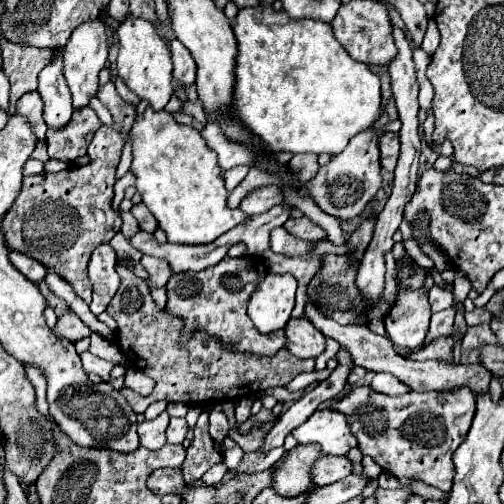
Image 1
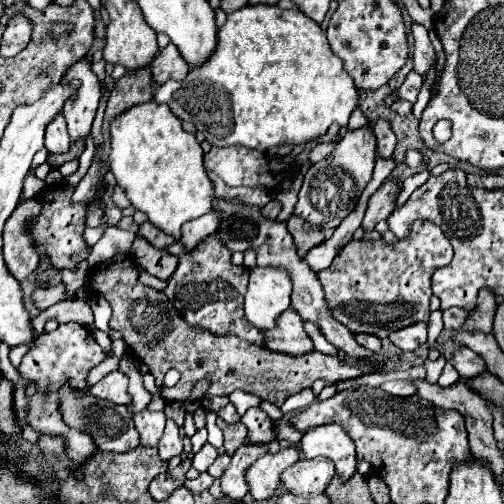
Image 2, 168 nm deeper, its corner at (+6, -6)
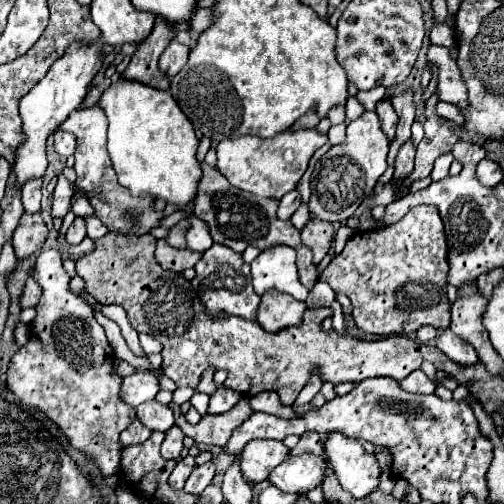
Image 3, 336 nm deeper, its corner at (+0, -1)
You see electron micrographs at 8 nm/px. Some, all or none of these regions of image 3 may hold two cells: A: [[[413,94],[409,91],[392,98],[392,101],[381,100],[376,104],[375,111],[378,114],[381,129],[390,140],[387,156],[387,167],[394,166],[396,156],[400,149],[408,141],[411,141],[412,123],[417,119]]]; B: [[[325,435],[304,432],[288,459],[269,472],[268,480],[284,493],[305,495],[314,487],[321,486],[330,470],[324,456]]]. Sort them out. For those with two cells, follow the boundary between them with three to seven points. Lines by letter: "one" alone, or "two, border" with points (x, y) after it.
A: two, border (391, 101), (390, 104), (398, 118), (391, 142)
B: two, border (289, 456), (304, 452), (323, 456)

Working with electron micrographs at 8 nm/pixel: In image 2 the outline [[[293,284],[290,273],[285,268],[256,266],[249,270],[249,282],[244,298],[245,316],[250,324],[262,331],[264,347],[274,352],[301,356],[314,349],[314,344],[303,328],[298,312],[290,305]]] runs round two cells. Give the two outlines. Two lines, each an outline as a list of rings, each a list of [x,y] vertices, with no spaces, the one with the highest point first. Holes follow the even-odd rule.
[[[256,266],[249,270],[244,298],[245,316],[258,330],[275,328],[276,319],[290,305],[293,284],[285,268]]]
[[[291,307],[278,316],[275,328],[263,330],[262,334],[264,347],[274,352],[301,356],[314,349],[303,328],[301,316]]]

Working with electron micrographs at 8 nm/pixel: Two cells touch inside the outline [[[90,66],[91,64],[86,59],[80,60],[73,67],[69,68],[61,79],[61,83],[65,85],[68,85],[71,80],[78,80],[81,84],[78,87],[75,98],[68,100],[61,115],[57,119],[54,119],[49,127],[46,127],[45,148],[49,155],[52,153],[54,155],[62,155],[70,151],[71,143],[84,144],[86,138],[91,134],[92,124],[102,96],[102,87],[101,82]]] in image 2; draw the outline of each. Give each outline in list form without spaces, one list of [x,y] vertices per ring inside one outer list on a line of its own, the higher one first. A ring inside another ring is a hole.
[[[86,59],[80,60],[69,68],[61,79],[61,83],[65,85],[71,80],[78,80],[81,83],[75,98],[68,100],[61,112],[67,124],[71,143],[84,144],[86,138],[90,136],[102,96],[101,82],[90,66]]]
[[[59,115],[45,130],[45,148],[51,155],[62,155],[70,151],[71,140],[63,115]]]

